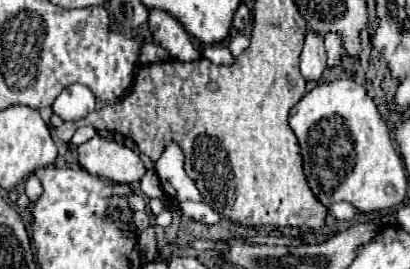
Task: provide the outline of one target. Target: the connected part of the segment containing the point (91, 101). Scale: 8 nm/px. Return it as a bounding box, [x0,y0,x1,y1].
[53,85,95,121]

